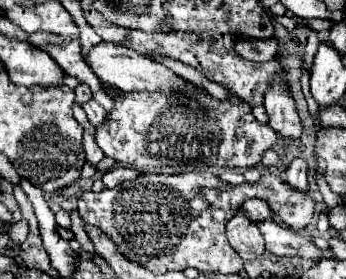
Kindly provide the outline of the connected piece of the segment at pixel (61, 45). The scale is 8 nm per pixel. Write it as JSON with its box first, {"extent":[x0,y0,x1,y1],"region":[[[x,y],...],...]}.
{"extent":[28,33,114,109],"region":[[[34,33],[28,37],[28,43],[44,49],[46,53],[50,53],[50,57],[54,57],[54,61],[72,77],[78,77],[82,83],[86,83],[92,89],[94,99],[106,109],[114,109],[114,101],[110,99],[110,95],[106,91],[98,91],[102,89],[102,83],[98,81],[98,77],[94,77],[94,73],[90,73],[90,67],[86,65],[86,61],[82,59],[80,53],[80,43],[66,39],[66,37],[58,37],[58,35],[50,35],[50,33]]]}

